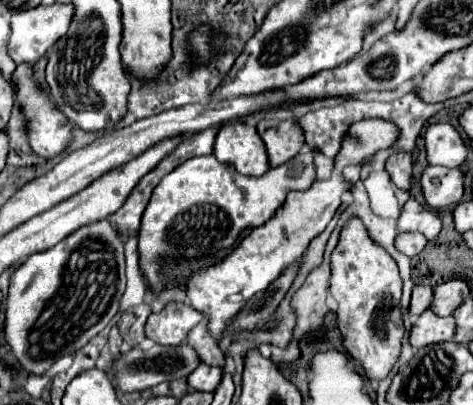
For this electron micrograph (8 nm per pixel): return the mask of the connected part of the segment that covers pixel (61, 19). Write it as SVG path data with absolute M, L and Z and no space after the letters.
M52 4L52 6L36 6L30 10L22 10L12 16L10 20L10 40L8 40L8 54L16 64L34 64L46 50L56 44L64 32L68 32L68 24L72 20L72 4Z

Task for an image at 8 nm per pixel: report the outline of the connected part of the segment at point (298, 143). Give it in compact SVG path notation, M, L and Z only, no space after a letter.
M260 120L256 128L266 144L268 164L272 168L294 158L304 146L304 132L300 132L294 120Z

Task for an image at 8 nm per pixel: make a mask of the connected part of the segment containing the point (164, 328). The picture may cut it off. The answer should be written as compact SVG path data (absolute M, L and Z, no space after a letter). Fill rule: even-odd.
M170 302L160 314L152 314L144 326L146 338L162 346L178 346L200 322L200 312L190 304Z

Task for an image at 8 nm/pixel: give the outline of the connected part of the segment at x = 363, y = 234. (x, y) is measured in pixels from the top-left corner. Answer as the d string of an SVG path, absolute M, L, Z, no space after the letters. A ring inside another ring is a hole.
M352 216L340 232L338 246L332 252L332 286L330 292L338 302L338 326L344 336L344 348L348 354L362 362L370 380L384 378L392 364L398 360L404 324L400 316L402 280L394 258L378 246L370 236L362 220Z

